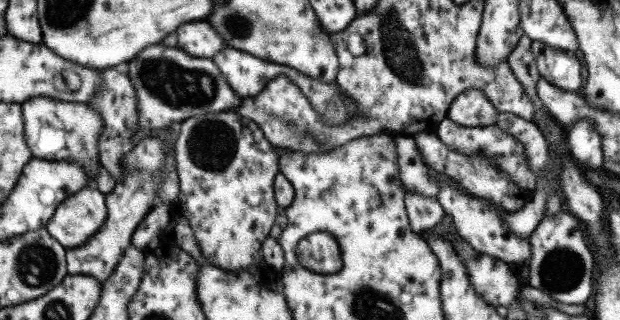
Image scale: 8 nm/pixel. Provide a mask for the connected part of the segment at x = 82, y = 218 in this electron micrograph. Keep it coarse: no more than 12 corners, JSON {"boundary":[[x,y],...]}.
{"boundary":[[87,186],[45,223],[65,249],[84,244],[106,220],[105,196]]}

